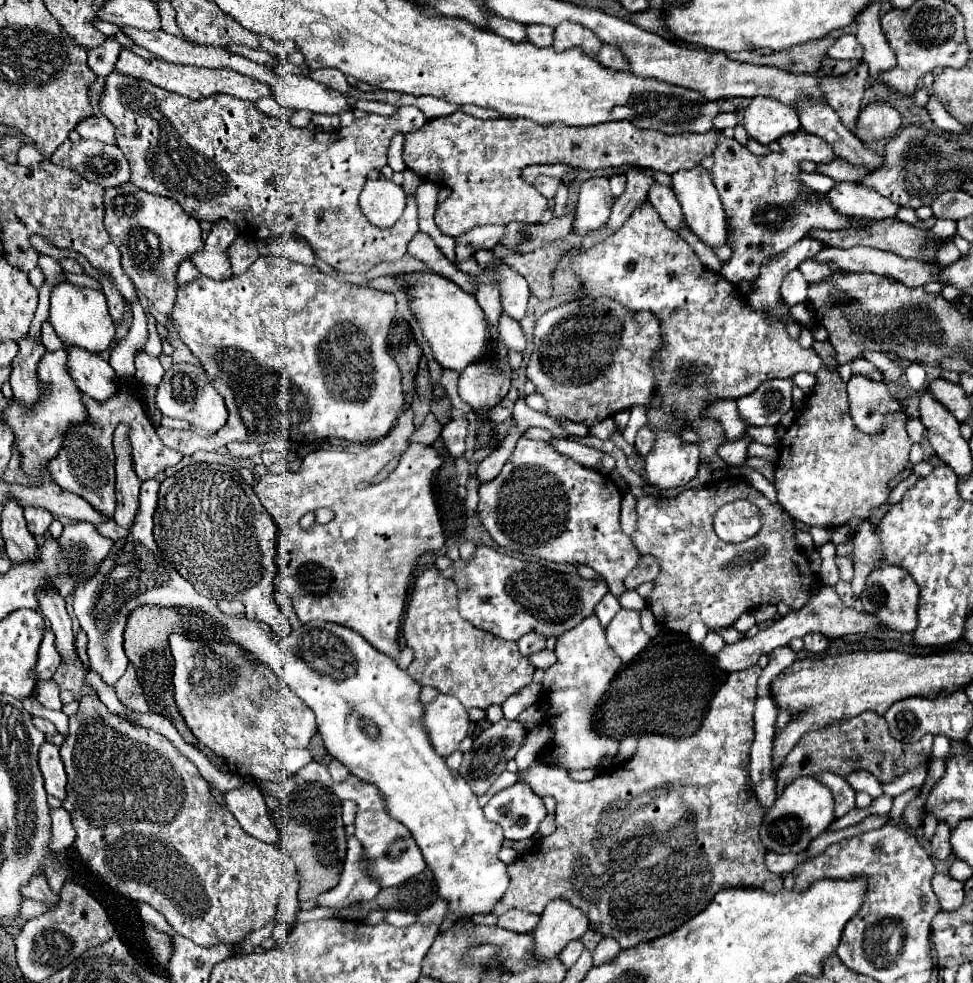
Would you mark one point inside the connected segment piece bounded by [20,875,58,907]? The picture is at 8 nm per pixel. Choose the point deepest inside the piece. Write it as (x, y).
(38, 889)

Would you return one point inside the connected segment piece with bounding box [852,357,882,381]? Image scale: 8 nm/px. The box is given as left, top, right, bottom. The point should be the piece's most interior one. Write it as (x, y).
(861, 365)

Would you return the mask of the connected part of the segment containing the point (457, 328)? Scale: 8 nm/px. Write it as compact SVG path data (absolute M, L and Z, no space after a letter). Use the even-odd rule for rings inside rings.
M434 273L410 275L406 291L410 297L410 307L424 331L426 341L432 347L434 359L444 369L462 373L472 363L494 363L496 351L492 345L494 341L490 335L490 323L486 323L486 315L474 295L468 295L456 283Z

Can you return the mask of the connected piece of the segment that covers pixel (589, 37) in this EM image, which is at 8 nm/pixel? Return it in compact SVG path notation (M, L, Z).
M560 23L560 27L554 29L552 47L556 51L566 51L576 45L580 45L588 55L596 57L602 43L600 39L596 39L596 35L592 35L592 31L588 31L586 27L580 27L580 23Z

